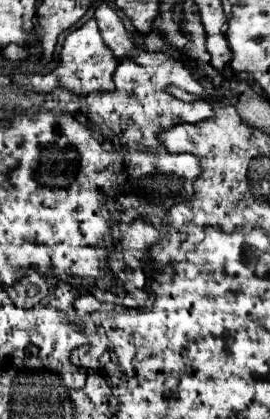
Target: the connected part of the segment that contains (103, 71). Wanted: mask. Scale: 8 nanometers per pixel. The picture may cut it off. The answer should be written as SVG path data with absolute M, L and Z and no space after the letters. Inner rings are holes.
M91 19L87 21L85 25L81 25L79 29L75 29L63 49L61 49L61 59L59 59L59 65L51 71L51 73L45 73L49 75L49 79L53 79L53 89L57 87L63 87L75 95L89 95L89 93L107 93L107 91L113 91L115 89L115 83L113 83L113 71L117 69L117 57L111 53L111 49L105 45L101 33L99 33L99 27L97 27L97 21Z

